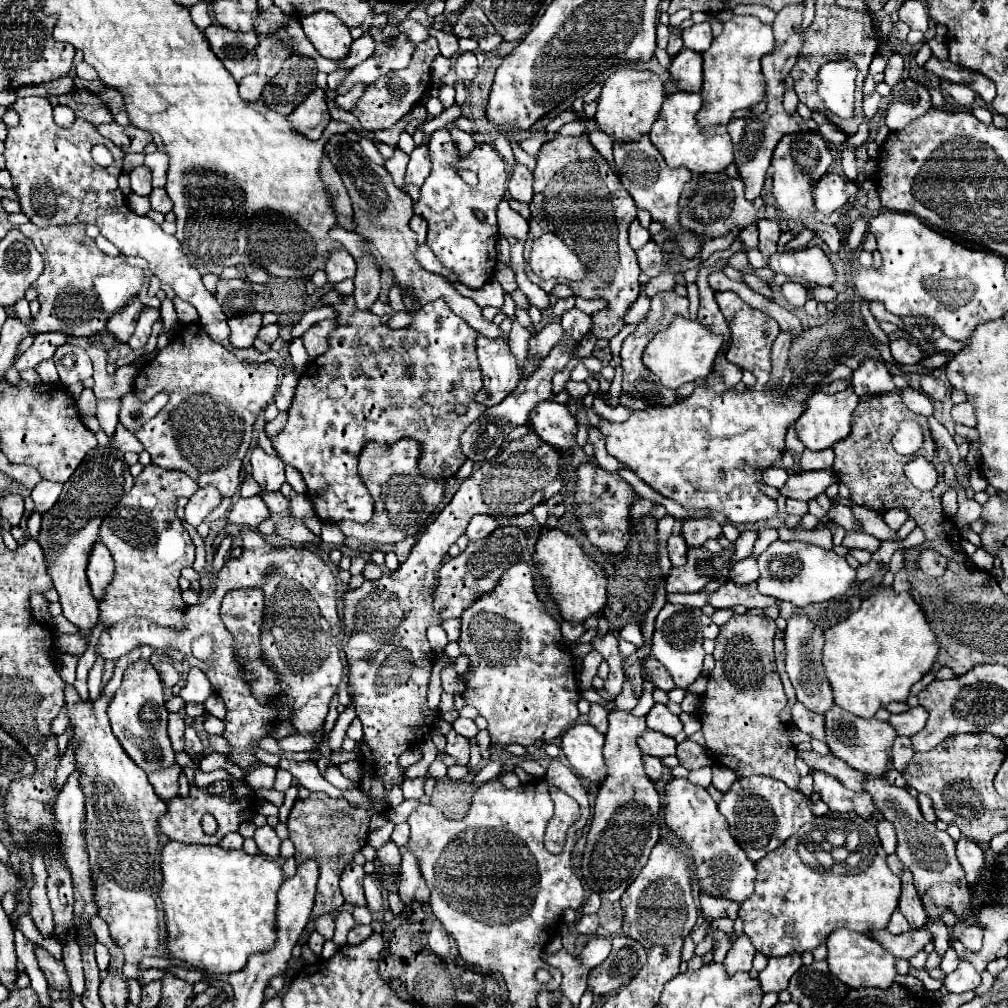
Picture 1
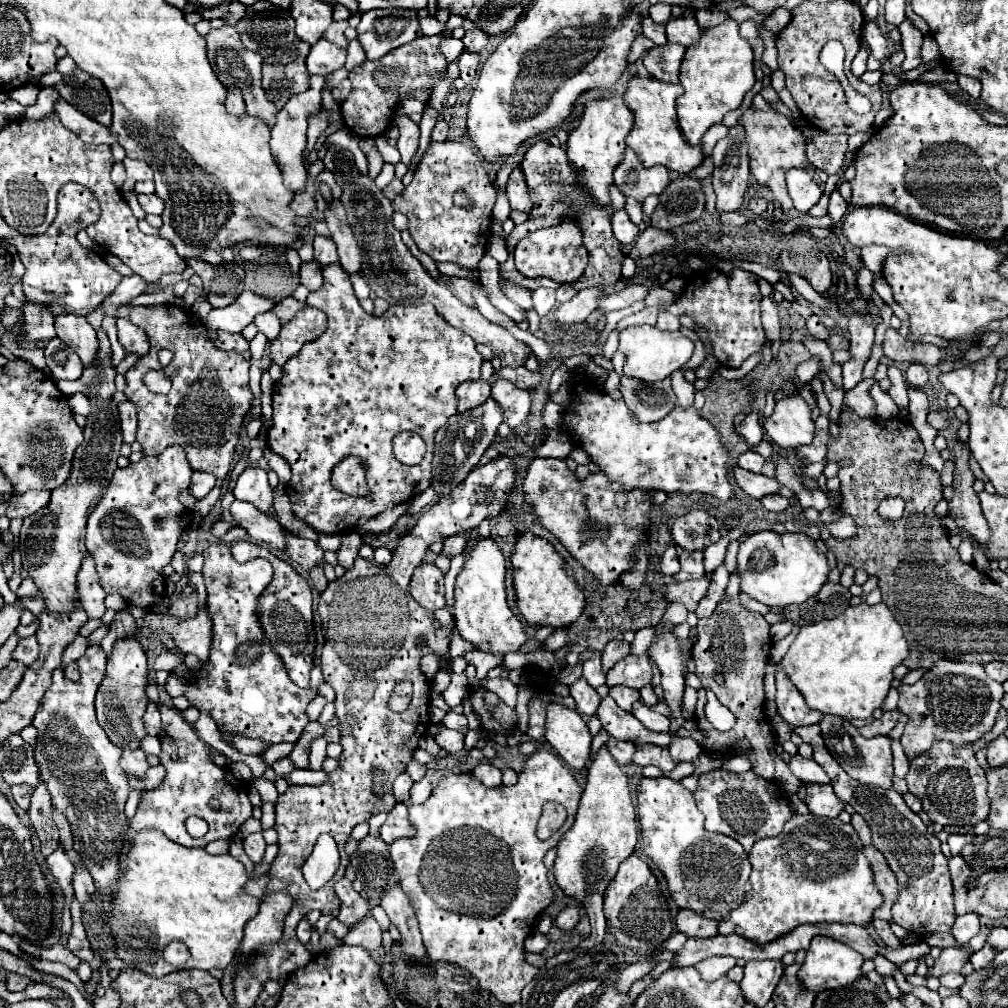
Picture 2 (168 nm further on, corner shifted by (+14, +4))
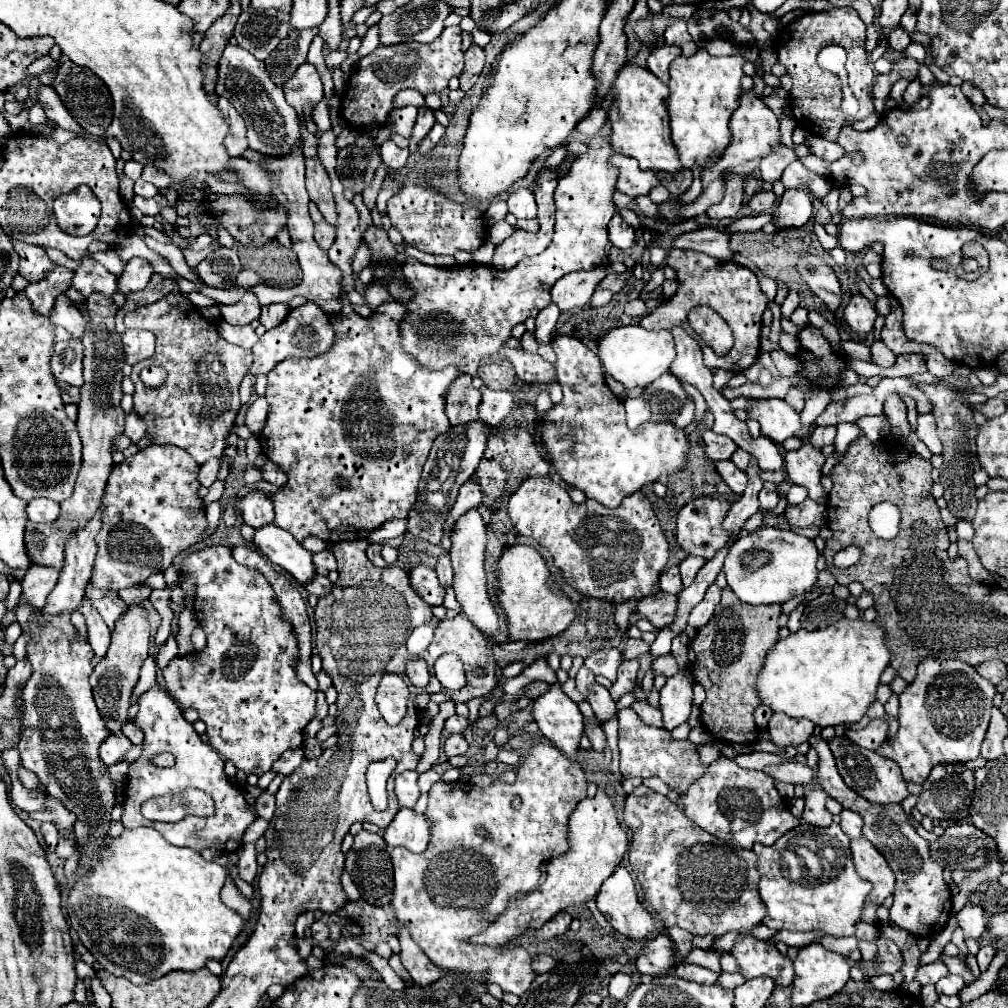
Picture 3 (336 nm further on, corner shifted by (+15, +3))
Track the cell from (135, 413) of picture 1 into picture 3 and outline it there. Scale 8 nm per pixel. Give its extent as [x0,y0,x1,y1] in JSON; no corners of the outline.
[125,413,145,443]

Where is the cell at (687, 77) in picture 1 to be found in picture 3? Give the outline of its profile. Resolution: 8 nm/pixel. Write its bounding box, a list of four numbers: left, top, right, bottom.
[647,45,681,83]

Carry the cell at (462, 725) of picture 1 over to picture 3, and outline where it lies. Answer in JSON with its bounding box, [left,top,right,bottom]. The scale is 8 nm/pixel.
[445,715,469,733]

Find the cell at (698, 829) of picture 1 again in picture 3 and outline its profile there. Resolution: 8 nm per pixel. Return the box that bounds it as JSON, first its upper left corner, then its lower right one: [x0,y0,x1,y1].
[625,785,793,987]

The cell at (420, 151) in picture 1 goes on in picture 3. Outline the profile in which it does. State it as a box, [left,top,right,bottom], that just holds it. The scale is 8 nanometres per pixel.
[409,107,435,151]

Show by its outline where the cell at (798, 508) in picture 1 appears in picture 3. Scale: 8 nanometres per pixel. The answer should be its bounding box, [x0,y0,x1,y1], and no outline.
[759,489,779,511]

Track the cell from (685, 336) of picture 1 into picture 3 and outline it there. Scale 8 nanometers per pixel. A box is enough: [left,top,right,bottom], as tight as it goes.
[597,325,675,389]

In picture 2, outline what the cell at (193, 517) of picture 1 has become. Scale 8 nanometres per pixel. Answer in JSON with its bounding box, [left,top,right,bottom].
[188,472,216,500]

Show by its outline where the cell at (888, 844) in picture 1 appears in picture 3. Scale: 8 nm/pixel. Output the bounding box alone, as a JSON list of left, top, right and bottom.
[841,809,863,839]

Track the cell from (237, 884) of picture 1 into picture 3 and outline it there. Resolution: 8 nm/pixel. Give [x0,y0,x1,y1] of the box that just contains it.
[67,827,245,985]

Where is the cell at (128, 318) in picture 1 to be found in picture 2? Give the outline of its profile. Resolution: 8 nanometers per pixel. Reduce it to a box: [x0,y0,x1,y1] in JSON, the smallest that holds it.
[102,274,146,316]

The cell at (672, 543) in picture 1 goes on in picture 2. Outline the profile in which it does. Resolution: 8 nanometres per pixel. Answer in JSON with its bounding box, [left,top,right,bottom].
[660,546,680,576]

